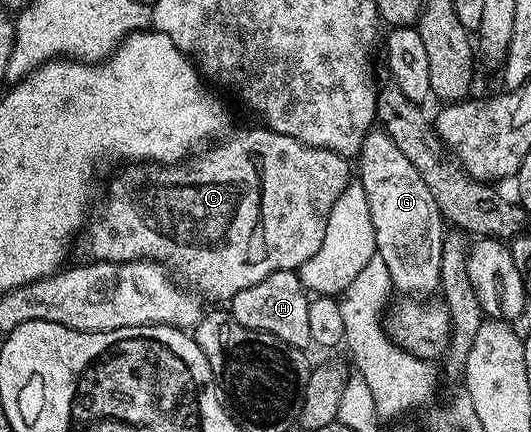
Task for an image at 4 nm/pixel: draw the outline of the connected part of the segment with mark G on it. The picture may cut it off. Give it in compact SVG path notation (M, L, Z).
M372 130L361 145L357 155L359 161L359 181L367 196L367 204L371 213L372 227L375 228L377 253L384 259L389 270L392 287L403 291L407 296L427 296L440 287L442 266L442 244L445 235L445 221L438 206L417 172L414 164L401 153L392 138L383 130Z

